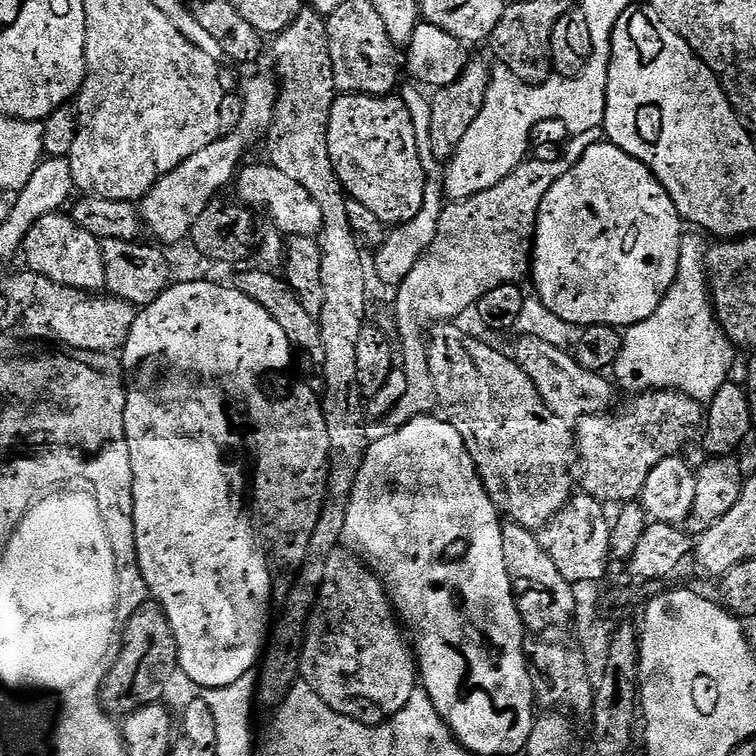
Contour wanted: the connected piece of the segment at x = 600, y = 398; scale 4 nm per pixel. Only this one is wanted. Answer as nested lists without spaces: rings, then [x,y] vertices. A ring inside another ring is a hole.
[[[524,338],[519,342],[520,353],[515,353],[514,356],[516,363],[524,369],[534,386],[540,389],[545,404],[553,409],[557,416],[562,416],[569,422],[576,422],[587,416],[607,413],[613,407],[612,399],[615,398],[617,389],[611,379],[586,371],[575,355],[569,354],[565,349],[555,348],[546,342],[531,338]]]

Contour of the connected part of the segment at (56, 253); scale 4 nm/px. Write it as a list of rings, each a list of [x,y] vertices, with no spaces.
[[[60,212],[50,213],[41,218],[40,221],[30,230],[24,240],[22,256],[28,259],[28,264],[33,273],[37,276],[44,276],[55,284],[61,284],[64,288],[77,288],[79,292],[96,294],[106,285],[106,270],[104,269],[104,250],[101,241],[92,236],[86,230],[82,230],[72,221],[71,215]]]

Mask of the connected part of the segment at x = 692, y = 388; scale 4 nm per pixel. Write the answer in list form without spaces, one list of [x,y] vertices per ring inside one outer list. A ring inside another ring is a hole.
[[[685,246],[680,250],[676,281],[658,310],[650,319],[627,329],[620,357],[614,365],[614,380],[621,389],[624,387],[631,394],[667,390],[710,402],[718,390],[729,383],[731,376],[728,375],[732,372],[736,355],[737,349],[728,340],[716,317],[706,252]]]

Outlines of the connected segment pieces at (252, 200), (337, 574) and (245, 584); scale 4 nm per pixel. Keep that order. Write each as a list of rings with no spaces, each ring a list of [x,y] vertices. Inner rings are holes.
[[[267,163],[256,164],[253,168],[241,167],[238,179],[235,181],[239,203],[255,210],[257,213],[265,212],[272,219],[271,227],[285,237],[308,236],[319,237],[322,222],[322,210],[318,210],[318,202],[310,198],[310,194],[298,182],[293,182],[282,174],[282,170],[273,168]]]
[[[343,546],[336,548],[330,554],[330,558],[326,558],[326,578],[320,587],[320,597],[316,599],[316,608],[312,611],[311,618],[308,619],[308,632],[304,636],[304,648],[300,651],[300,676],[303,683],[310,685],[320,695],[322,702],[329,704],[338,714],[373,726],[383,724],[385,720],[399,714],[410,702],[412,695],[418,691],[418,661],[405,633],[402,631],[401,625],[398,623],[392,601],[388,599],[384,585],[380,583],[380,577],[356,553],[348,551]]]
[[[210,281],[188,282],[186,284],[173,283],[154,303],[147,305],[137,315],[134,326],[128,335],[128,340],[122,349],[123,356],[124,368],[128,371],[128,382],[126,380],[127,396],[125,398],[125,440],[129,443],[130,465],[133,471],[134,538],[138,546],[138,566],[142,570],[142,578],[146,578],[146,586],[151,599],[160,605],[160,609],[163,610],[170,622],[170,630],[174,630],[174,638],[178,642],[178,654],[180,655],[179,671],[183,675],[185,672],[200,688],[208,688],[207,690],[225,688],[234,682],[238,682],[238,678],[249,675],[261,663],[266,651],[266,645],[270,639],[270,621],[274,616],[274,611],[272,612],[272,595],[276,592],[276,583],[287,572],[289,574],[295,573],[300,565],[308,559],[310,540],[314,534],[314,528],[318,526],[318,520],[324,509],[324,500],[328,496],[330,434],[326,434],[324,409],[317,393],[315,396],[308,388],[280,388],[277,392],[272,388],[267,388],[268,376],[274,375],[275,372],[284,372],[291,366],[294,349],[292,343],[286,338],[286,330],[282,330],[282,326],[278,326],[278,322],[274,322],[274,318],[270,318],[270,314],[266,314],[266,310],[262,306],[258,306],[258,302],[254,302],[249,296],[242,294],[239,287],[236,286],[224,287],[212,284]]]

